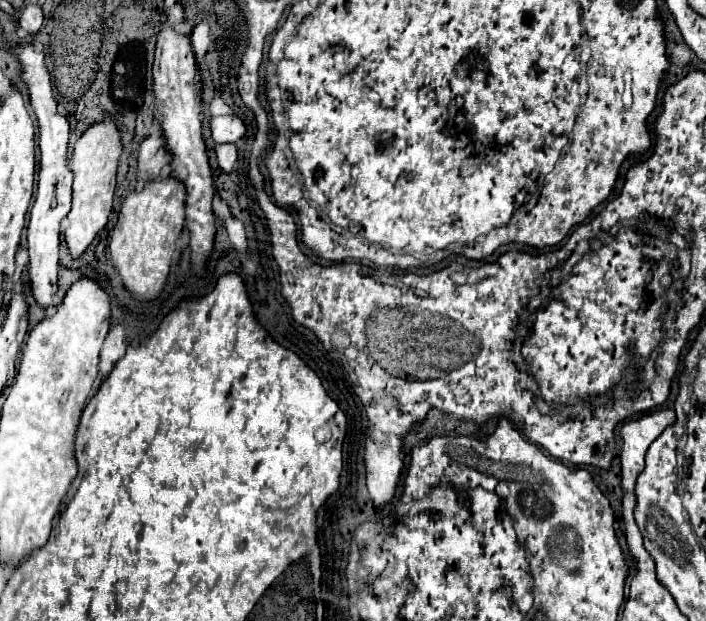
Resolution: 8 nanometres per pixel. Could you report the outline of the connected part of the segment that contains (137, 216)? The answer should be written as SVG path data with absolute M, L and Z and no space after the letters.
M167 176L145 182L141 190L131 190L123 200L119 220L111 234L109 250L123 286L133 294L135 300L153 300L163 290L175 252L175 240L185 226L185 198L185 184L175 176Z

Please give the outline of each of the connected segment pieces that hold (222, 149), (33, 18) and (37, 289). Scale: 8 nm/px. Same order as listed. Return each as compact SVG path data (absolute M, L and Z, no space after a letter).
M219 144L215 148L217 152L217 158L219 158L219 166L221 170L225 172L233 172L237 160L239 160L239 154L237 154L237 146L235 144Z
M37 4L25 6L25 10L19 14L19 26L31 36L39 32L41 24L43 24L43 12L41 12L41 8Z
M31 44L17 46L15 54L23 66L23 80L29 86L31 104L39 122L39 148L41 148L41 168L39 168L39 186L35 204L31 208L31 222L27 228L29 242L29 278L33 284L33 296L41 306L53 304L53 292L57 290L57 268L59 268L59 236L61 220L71 210L71 182L73 172L67 164L67 146L69 146L69 122L57 112L57 102L53 98L51 78L43 66L43 54L35 52Z

